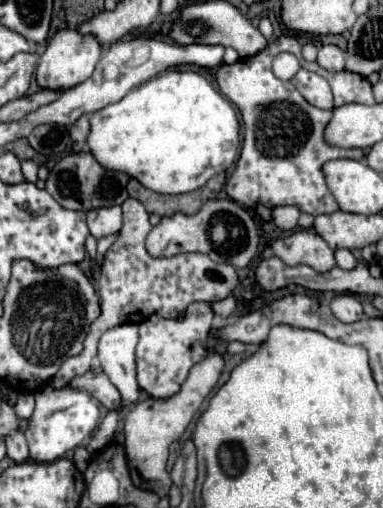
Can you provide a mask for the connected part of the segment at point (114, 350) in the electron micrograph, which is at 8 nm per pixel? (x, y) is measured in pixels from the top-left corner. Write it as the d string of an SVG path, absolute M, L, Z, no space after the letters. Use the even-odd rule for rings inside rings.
M121 324L109 328L99 340L99 362L111 384L121 392L121 406L127 406L139 398L139 386L135 380L137 342L137 324Z

